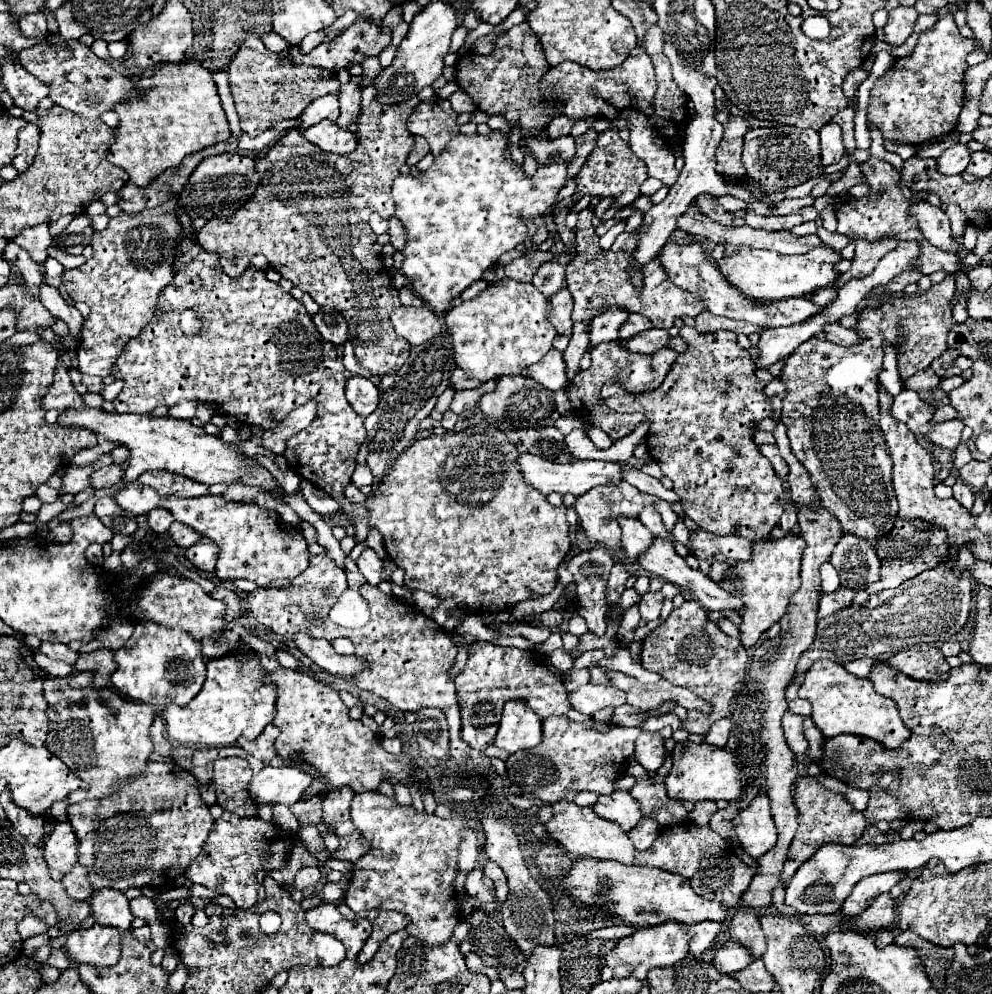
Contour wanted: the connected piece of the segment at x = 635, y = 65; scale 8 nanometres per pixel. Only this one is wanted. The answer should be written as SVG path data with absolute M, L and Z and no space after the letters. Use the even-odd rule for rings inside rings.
M642 47L630 51L626 61L620 67L606 71L592 71L578 63L564 61L558 67L546 71L540 79L540 91L548 99L560 99L566 103L566 115L572 119L586 117L604 117L609 120L628 119L630 123L630 147L632 151L646 163L648 175L660 179L664 185L672 187L678 179L678 171L674 167L674 155L670 149L652 143L656 135L656 121L652 115L652 99L656 93L656 77L654 67L648 53ZM568 97L568 101L566 101Z

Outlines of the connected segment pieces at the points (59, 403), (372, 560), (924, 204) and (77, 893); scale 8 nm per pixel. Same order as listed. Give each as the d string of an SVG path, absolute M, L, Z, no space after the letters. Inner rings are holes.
M58 361L58 365L55 367L54 383L48 389L48 395L43 398L41 408L44 411L50 411L50 409L60 411L60 409L68 409L68 407L82 409L84 401L82 401L82 395L76 393L74 385L70 381L68 369Z
M364 549L356 561L360 573L368 579L370 585L378 585L382 581L382 561L374 553L374 549Z
M926 199L914 201L910 203L910 217L918 223L918 229L934 247L944 251L948 249L952 253L960 251L960 243L952 237L950 221L940 207L928 203Z
M78 863L72 867L70 873L66 873L66 875L62 877L62 885L66 887L68 895L74 897L74 899L84 901L84 899L90 899L90 895L92 895L90 881L86 879L86 867L82 867L82 865L78 865Z

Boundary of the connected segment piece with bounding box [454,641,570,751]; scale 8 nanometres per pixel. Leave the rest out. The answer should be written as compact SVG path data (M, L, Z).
M474 641L468 651L468 663L456 677L456 697L462 713L462 739L474 749L484 751L498 731L498 721L506 701L520 699L542 719L564 715L570 709L568 693L562 677L552 669L550 659L538 651L520 651L516 647L500 647L486 641Z

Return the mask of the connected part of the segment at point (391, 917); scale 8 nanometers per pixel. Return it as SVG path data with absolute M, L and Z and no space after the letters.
M374 909L374 911L366 911L364 917L372 923L372 933L368 937L368 941L364 943L360 955L358 955L358 965L364 965L372 959L372 955L378 951L380 943L400 931L406 929L406 925L410 923L410 919L406 919L406 915L398 913L398 911L382 911L382 909Z

